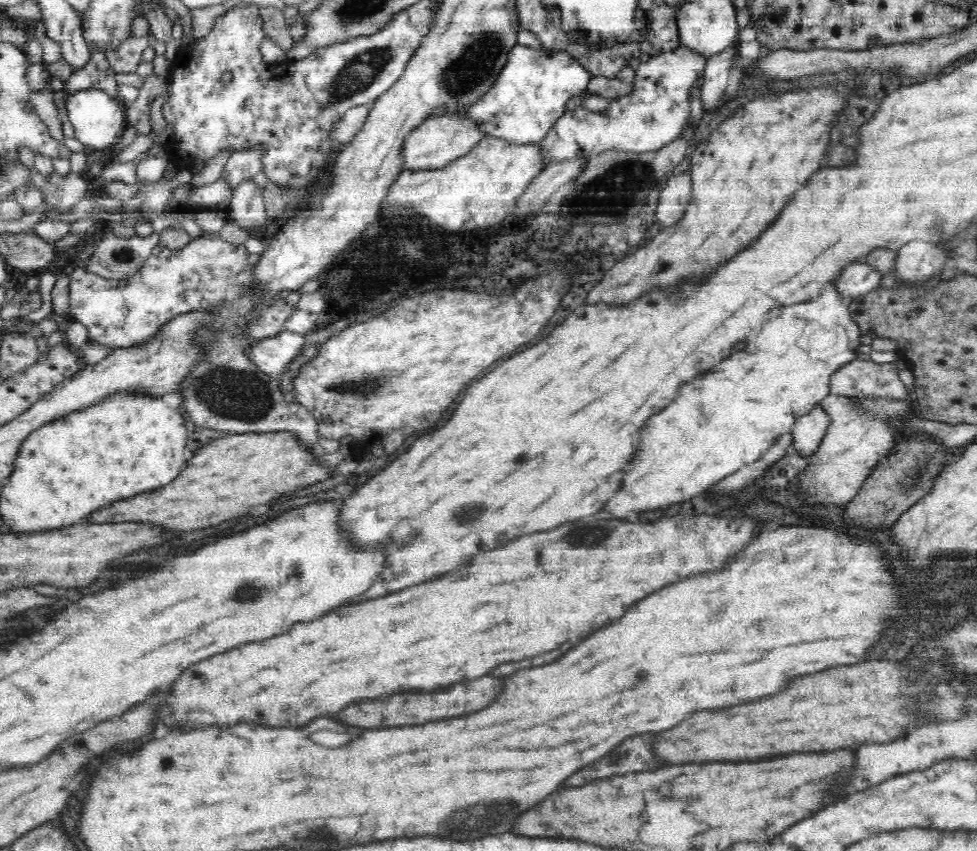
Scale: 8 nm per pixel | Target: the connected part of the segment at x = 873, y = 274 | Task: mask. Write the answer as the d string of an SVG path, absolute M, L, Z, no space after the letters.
M850 262L838 278L837 287L846 296L858 296L880 287L884 273L867 262Z

